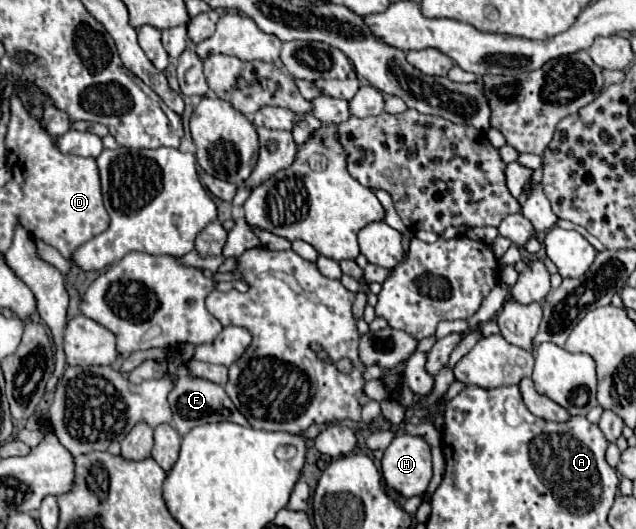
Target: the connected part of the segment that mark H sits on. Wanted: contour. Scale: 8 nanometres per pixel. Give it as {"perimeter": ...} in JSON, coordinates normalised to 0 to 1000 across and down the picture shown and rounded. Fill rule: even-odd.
{"perimeter":[[[624,820],[599,870],[605,915],[637,941],[659,938],[671,926],[681,885],[675,839],[646,820]]]}

